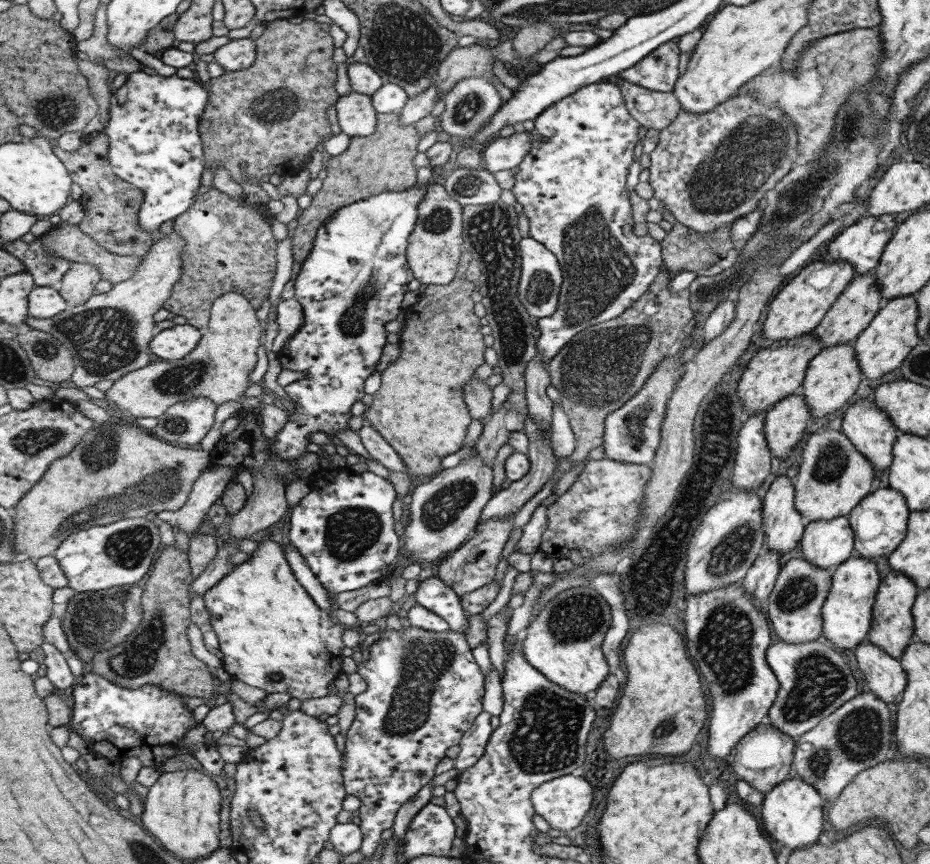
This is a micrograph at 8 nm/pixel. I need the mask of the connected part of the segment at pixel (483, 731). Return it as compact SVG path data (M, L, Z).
M481 711L471 723L457 743L459 753L453 759L452 772L457 775L470 768L483 754L487 739L491 734L490 714Z

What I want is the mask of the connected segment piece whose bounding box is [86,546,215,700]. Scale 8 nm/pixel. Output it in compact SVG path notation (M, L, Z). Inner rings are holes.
M175 546L163 547L162 549L161 555L153 564L153 570L142 581L142 592L140 593L142 617L137 628L125 636L118 645L94 652L86 669L123 688L136 689L146 684L152 684L183 696L197 696L213 700L215 695L211 683L213 674L209 672L203 662L191 653L187 637L185 637L185 630L190 622L187 604L188 586L192 581L188 552L181 552Z

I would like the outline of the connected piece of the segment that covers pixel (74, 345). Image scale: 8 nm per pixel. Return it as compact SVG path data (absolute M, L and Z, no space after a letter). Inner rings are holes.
M171 231L150 245L131 279L113 285L105 294L91 295L81 306L67 307L51 318L28 316L24 328L49 334L61 343L74 362L70 380L78 388L93 386L99 380L118 380L127 372L148 365L154 360L148 346L153 338L153 316L162 309L163 302L181 278L183 245L182 237Z

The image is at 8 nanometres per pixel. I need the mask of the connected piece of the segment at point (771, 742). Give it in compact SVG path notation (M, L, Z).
M766 721L744 734L730 755L730 765L736 777L749 784L761 793L769 792L783 780L789 778L789 767L792 765L794 739Z

